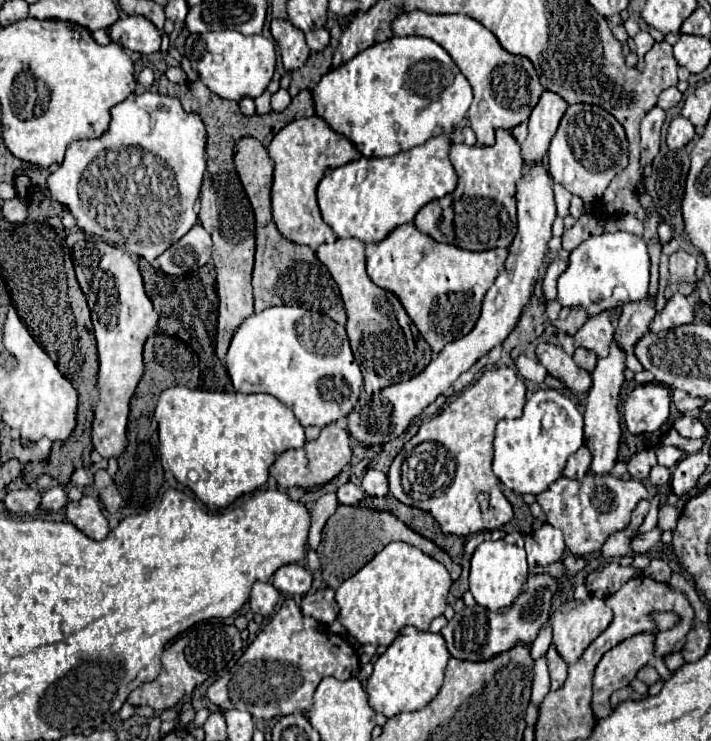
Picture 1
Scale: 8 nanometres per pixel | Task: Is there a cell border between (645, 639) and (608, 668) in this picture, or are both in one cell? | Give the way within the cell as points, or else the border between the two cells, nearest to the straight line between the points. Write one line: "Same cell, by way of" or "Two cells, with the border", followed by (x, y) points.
Same cell, by way of (626, 651)

